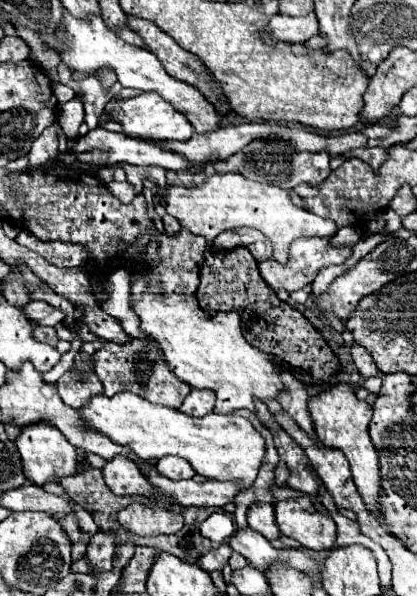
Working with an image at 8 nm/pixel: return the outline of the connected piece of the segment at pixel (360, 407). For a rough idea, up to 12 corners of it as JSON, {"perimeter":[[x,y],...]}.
{"perimeter":[[336,384],[308,400],[318,440],[348,458],[358,494],[382,522],[372,406]]}

